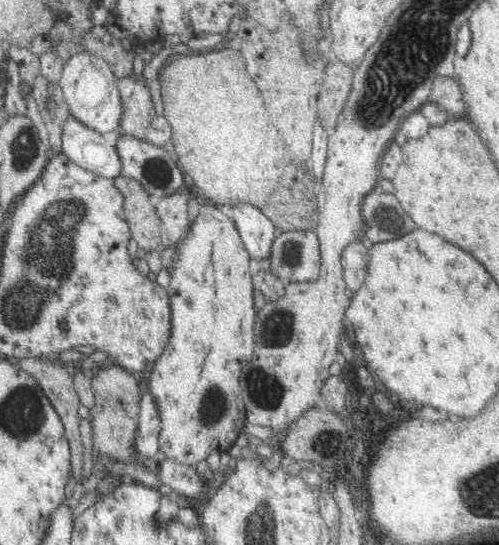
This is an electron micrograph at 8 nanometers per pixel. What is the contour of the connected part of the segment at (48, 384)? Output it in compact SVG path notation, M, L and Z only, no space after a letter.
M50 357L20 359L18 366L29 373L42 388L44 395L54 406L65 427L70 448L82 445L80 419L84 415L85 402L74 388L69 367Z

